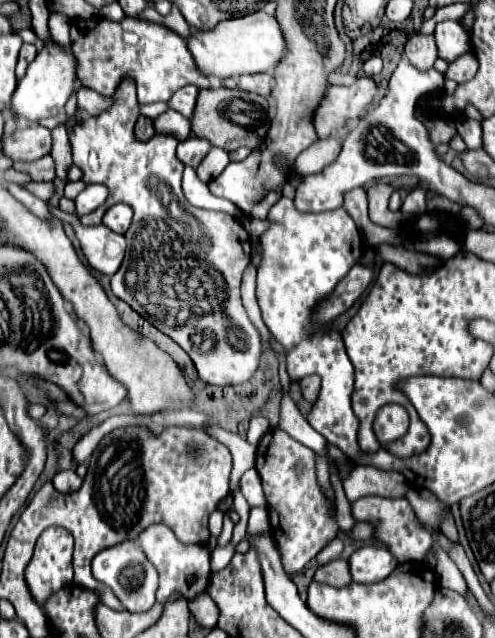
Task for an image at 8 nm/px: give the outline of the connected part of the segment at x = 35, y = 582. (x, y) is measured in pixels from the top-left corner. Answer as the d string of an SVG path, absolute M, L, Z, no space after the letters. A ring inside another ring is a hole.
M51 526L51 528L47 528L47 530L39 536L39 540L37 540L37 544L35 544L33 560L31 560L31 562L27 564L27 568L25 568L25 582L29 584L29 592L31 592L31 596L35 598L35 602L37 602L39 606L43 606L45 600L47 600L53 592L57 592L57 590L69 586L69 584L73 582L71 554L73 554L73 536L71 536L71 532L67 532L65 528Z

